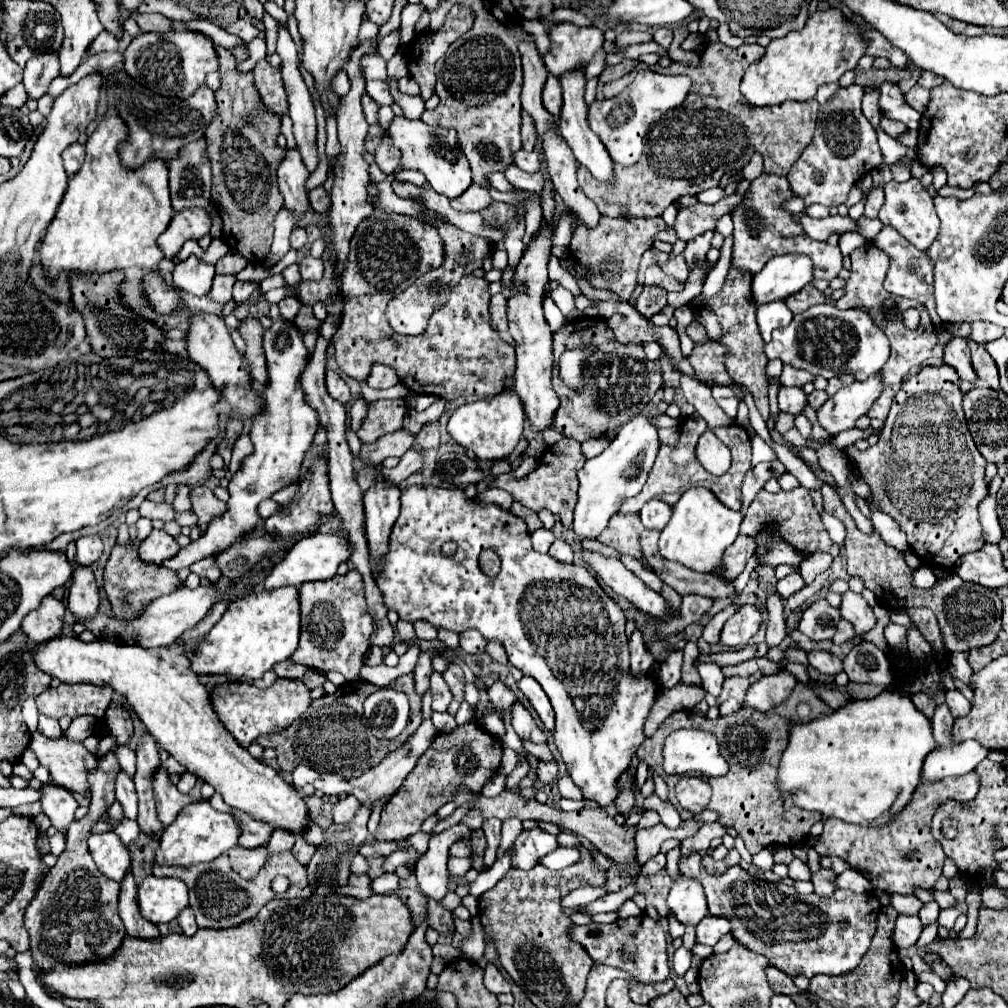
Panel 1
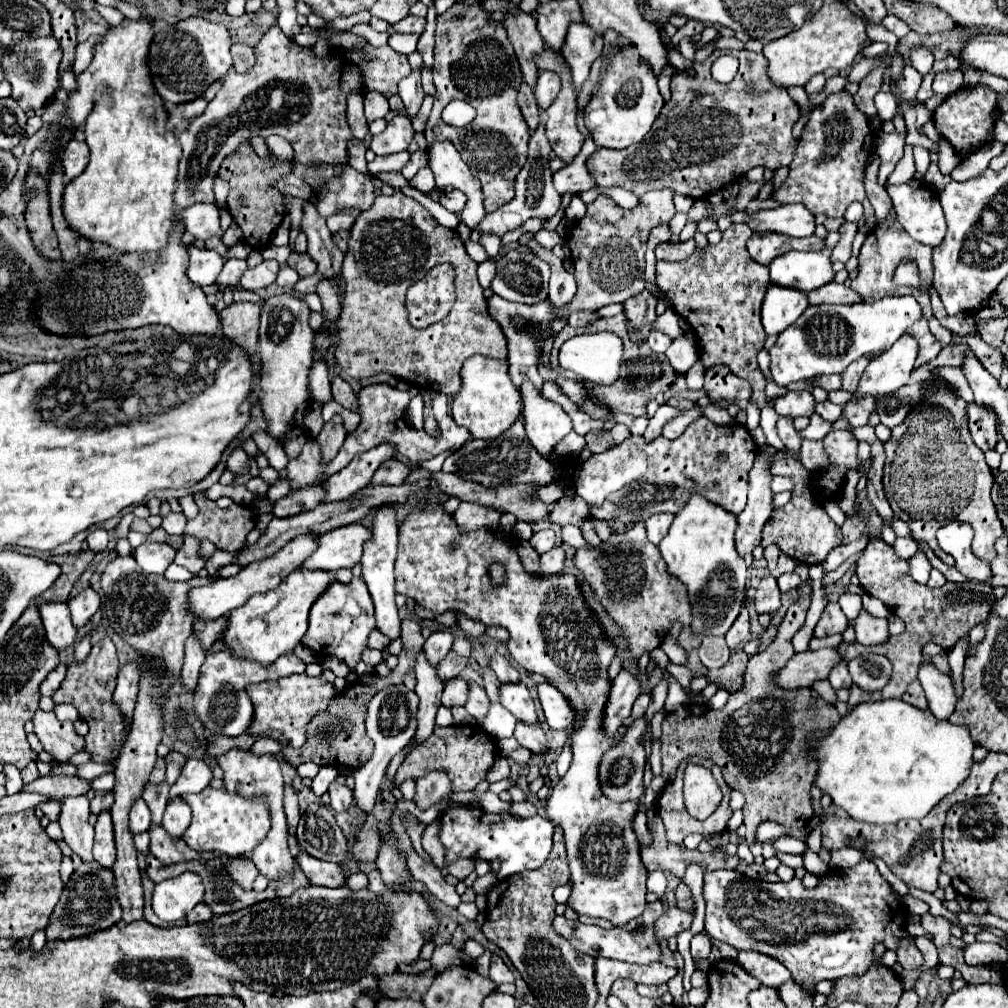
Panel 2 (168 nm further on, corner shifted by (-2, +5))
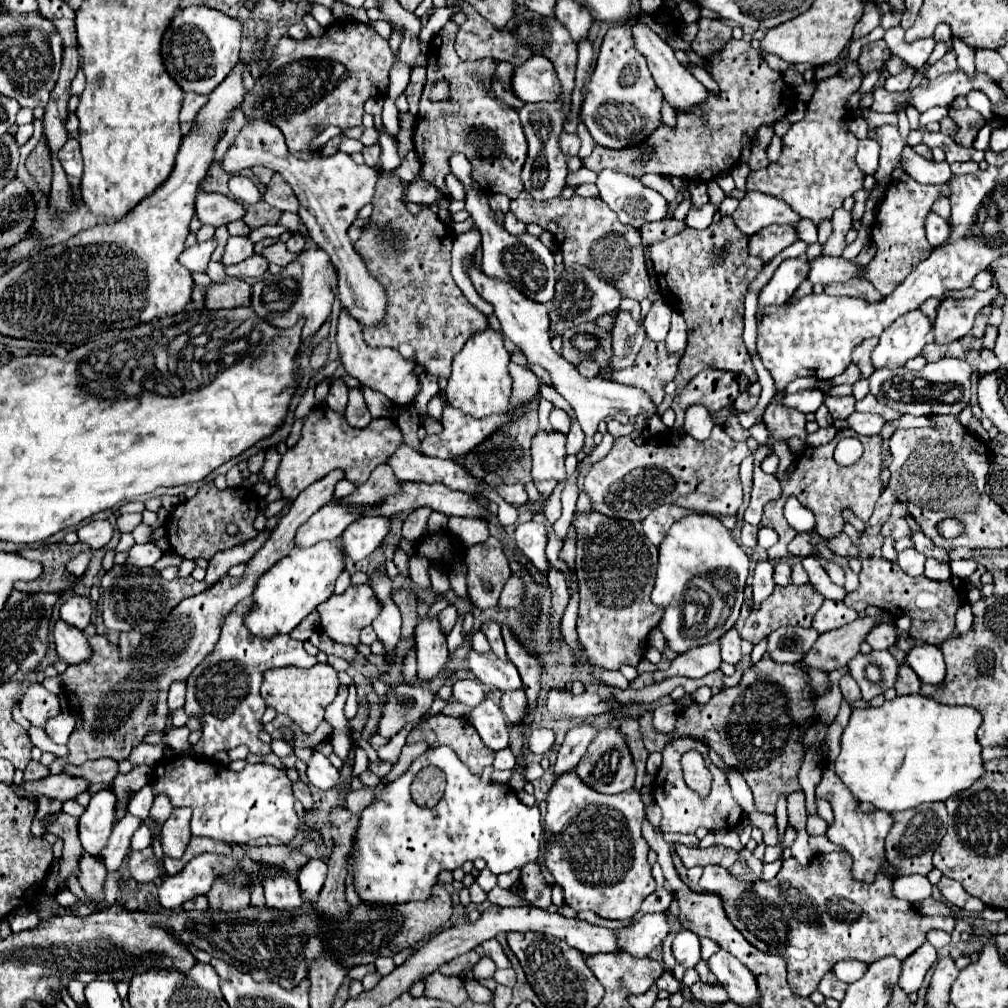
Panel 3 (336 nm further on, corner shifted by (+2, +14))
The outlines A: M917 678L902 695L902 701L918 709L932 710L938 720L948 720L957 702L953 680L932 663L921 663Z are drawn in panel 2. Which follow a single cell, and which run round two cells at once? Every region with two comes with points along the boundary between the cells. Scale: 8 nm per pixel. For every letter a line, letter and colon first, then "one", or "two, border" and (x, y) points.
A: two, border (917, 678), (925, 694), (928, 707)

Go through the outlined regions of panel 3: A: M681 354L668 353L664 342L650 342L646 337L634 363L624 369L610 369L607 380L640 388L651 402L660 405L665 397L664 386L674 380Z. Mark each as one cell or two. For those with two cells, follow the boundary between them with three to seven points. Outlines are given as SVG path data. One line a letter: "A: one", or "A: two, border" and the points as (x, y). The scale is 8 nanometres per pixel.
A: one

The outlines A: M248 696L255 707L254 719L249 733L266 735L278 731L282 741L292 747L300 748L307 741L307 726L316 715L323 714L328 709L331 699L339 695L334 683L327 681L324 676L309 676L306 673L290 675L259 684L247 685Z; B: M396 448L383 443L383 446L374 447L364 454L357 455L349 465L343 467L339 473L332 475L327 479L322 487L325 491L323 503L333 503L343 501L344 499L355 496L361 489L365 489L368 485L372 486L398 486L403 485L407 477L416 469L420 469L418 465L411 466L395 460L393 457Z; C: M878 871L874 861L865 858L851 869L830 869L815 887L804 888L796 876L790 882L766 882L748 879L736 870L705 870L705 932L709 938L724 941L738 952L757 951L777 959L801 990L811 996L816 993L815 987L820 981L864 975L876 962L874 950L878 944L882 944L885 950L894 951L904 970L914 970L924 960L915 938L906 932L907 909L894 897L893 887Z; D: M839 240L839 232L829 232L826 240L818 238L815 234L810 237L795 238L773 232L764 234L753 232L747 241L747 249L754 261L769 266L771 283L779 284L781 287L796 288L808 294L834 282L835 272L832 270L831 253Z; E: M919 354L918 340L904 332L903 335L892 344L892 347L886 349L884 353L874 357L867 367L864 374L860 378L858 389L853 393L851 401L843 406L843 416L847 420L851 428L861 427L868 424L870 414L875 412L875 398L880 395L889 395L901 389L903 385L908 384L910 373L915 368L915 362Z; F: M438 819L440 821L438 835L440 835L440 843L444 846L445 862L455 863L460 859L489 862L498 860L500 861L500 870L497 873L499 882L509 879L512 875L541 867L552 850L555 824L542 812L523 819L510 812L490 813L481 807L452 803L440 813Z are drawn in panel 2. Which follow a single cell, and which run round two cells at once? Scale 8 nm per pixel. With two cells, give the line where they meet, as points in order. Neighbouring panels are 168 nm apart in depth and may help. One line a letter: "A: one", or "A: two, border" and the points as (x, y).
A: one
B: two, border (391, 458), (387, 458), (372, 474), (371, 484)
C: one
D: two, border (825, 240), (820, 250), (789, 250), (776, 256), (769, 266)
E: two, border (874, 398), (869, 394), (864, 394), (855, 402), (850, 401)
F: one

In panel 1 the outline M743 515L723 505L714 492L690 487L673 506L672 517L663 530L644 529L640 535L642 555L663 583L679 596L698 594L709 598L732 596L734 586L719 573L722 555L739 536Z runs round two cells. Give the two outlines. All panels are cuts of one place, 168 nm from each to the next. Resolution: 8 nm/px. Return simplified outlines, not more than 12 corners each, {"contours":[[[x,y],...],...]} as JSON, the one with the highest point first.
{"contours":[[[690,487],[661,530],[664,558],[719,573],[739,511]],[[644,529],[642,555],[679,596],[732,596],[720,573],[695,572],[660,554],[661,531]]]}

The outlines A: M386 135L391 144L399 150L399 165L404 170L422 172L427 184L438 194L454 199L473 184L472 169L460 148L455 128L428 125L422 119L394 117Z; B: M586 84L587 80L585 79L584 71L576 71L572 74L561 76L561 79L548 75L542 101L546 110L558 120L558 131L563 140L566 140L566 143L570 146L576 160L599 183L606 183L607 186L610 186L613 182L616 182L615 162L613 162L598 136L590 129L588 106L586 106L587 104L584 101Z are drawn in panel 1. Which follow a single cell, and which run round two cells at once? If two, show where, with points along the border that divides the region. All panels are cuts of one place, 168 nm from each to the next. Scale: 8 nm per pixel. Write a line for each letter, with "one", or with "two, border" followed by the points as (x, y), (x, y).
A: one
B: two, border (560, 79), (562, 104), (558, 119)

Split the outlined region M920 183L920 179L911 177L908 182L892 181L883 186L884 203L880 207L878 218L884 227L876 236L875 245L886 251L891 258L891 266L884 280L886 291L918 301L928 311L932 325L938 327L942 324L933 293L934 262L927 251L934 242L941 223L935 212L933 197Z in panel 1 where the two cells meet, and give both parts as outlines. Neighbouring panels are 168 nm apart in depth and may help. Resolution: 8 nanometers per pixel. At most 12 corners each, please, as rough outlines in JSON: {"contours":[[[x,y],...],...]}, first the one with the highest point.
{"contours":[[[911,177],[883,186],[879,220],[918,250],[940,229],[933,197]],[[885,225],[875,238],[891,266],[886,291],[918,301],[942,326],[934,262]]]}

